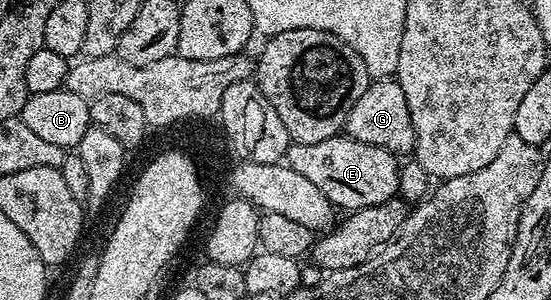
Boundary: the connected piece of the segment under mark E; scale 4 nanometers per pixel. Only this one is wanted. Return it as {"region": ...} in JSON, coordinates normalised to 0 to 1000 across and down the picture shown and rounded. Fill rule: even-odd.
{"region":[[[615,450],[603,463],[588,463],[588,477],[544,477],[528,480],[515,527],[517,547],[530,557],[543,583],[552,583],[572,623],[581,623],[588,650],[615,700],[641,703],[661,690],[682,690],[699,670],[713,670],[722,657],[722,570],[726,537],[713,510],[706,510],[697,490],[682,490],[668,477],[653,477],[646,463],[626,450]]]}

